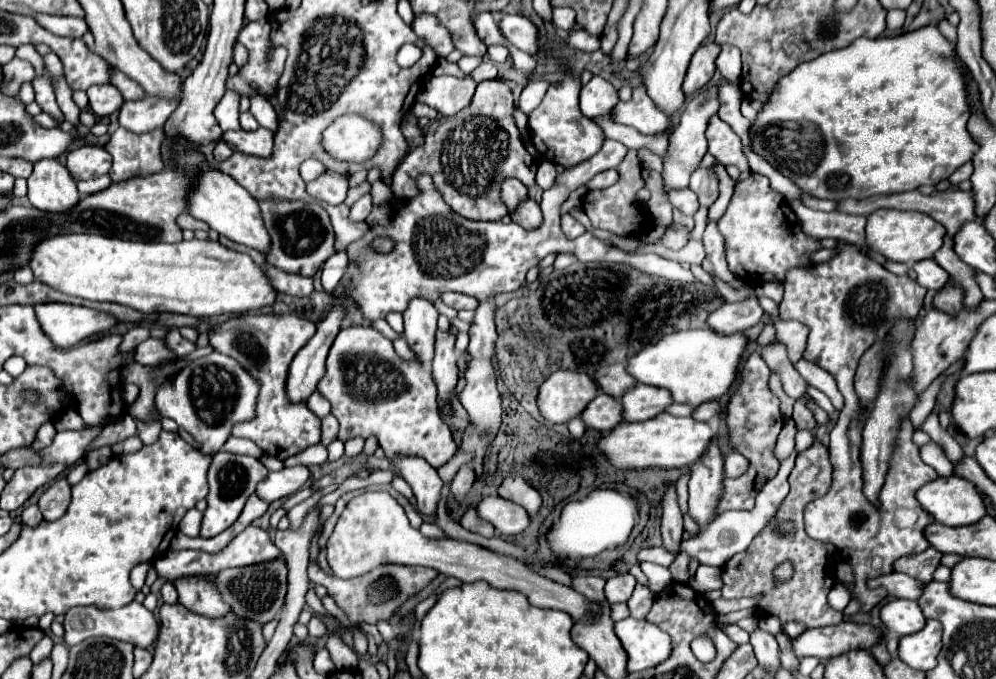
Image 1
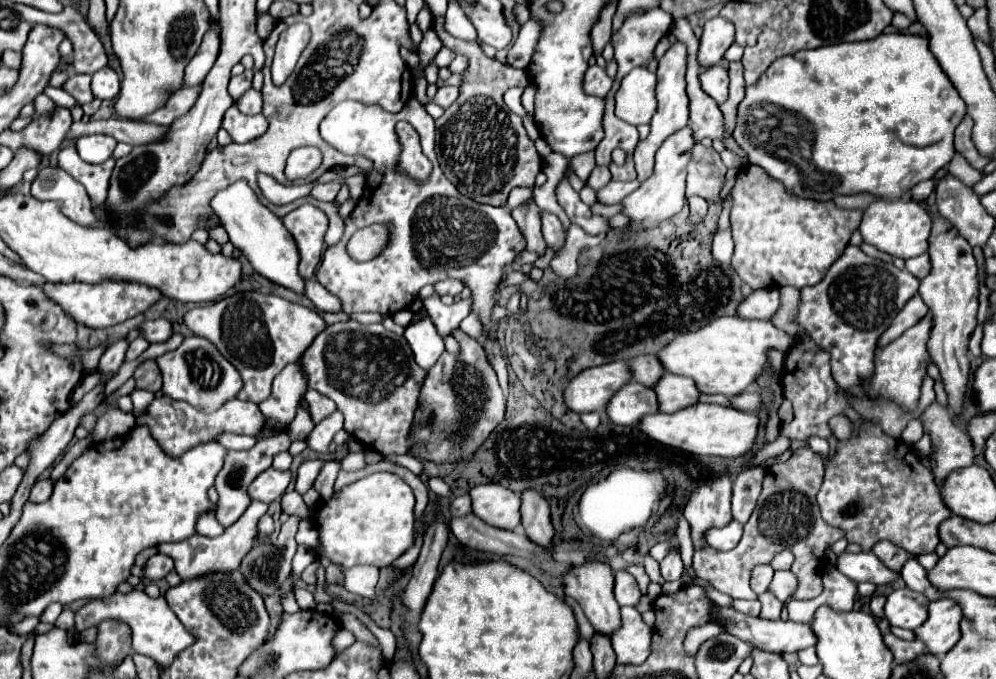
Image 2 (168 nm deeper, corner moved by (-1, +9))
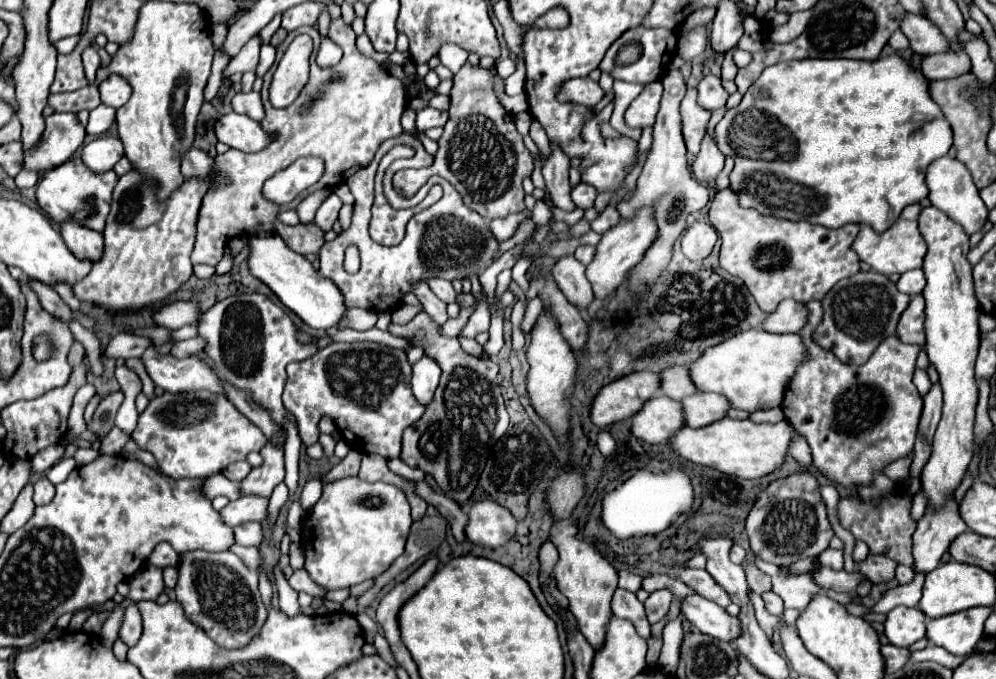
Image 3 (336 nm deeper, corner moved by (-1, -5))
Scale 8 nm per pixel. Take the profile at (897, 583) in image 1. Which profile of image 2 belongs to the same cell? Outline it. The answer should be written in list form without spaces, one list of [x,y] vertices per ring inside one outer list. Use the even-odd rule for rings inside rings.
[[[843,552],[839,556],[837,566],[847,578],[851,578],[857,584],[859,582],[871,582],[875,586],[891,584],[899,576],[897,572],[891,572],[887,566],[883,566],[883,562],[879,562],[871,552],[859,552],[859,554]]]

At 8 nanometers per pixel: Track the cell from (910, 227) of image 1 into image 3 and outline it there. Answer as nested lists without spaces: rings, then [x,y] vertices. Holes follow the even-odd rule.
[[[899,218],[891,228],[887,228],[881,234],[869,226],[863,226],[853,242],[853,250],[859,254],[859,258],[863,262],[867,262],[879,274],[893,274],[893,272],[903,274],[907,270],[915,270],[915,268],[923,266],[927,246],[925,246],[925,240],[917,228],[917,222]]]

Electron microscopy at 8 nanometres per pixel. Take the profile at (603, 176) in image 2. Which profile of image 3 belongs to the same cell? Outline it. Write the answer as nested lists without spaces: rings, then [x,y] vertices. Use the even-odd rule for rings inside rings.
[[[581,182],[581,184],[573,186],[571,198],[573,198],[573,202],[575,202],[579,208],[587,210],[587,208],[593,206],[593,202],[595,202],[595,198],[597,198],[597,190],[595,190],[595,186]]]

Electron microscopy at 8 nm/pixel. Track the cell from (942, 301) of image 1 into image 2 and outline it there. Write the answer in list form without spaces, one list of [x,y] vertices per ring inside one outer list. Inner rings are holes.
[[[943,216],[933,218],[933,228],[929,236],[929,250],[931,258],[931,272],[927,278],[921,280],[919,294],[923,302],[929,306],[933,316],[931,338],[927,342],[927,352],[935,366],[939,368],[945,392],[947,392],[947,406],[953,416],[961,416],[963,412],[963,398],[969,384],[969,358],[967,346],[969,338],[977,326],[977,308],[979,308],[979,270],[973,258],[969,242],[955,232],[955,226],[947,222]]]

